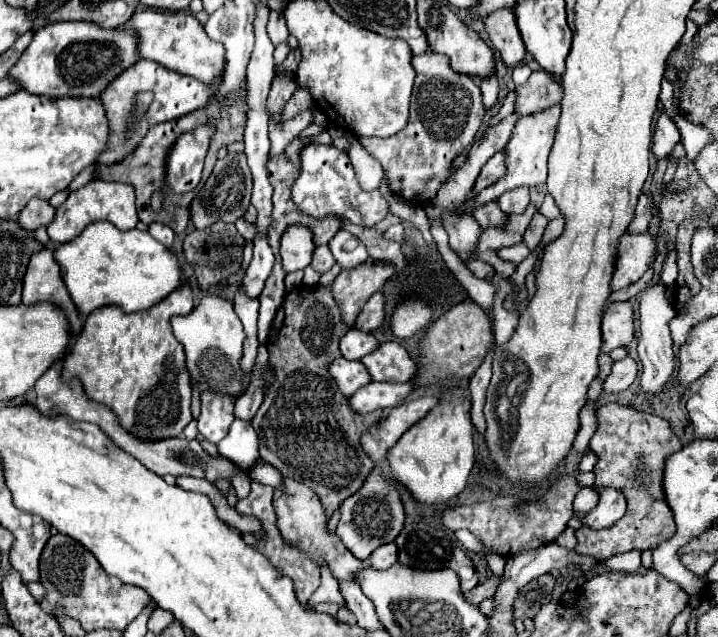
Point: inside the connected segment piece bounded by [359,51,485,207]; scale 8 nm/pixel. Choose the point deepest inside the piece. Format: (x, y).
(446, 109)

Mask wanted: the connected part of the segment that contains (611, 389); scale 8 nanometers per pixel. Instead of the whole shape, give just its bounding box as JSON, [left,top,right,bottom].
[603,357,639,393]

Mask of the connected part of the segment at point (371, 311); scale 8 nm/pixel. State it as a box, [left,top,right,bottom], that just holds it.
[355,293,385,331]

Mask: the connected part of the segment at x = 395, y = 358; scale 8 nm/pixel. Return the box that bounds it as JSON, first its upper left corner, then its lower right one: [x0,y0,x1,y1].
[361,341,419,383]

